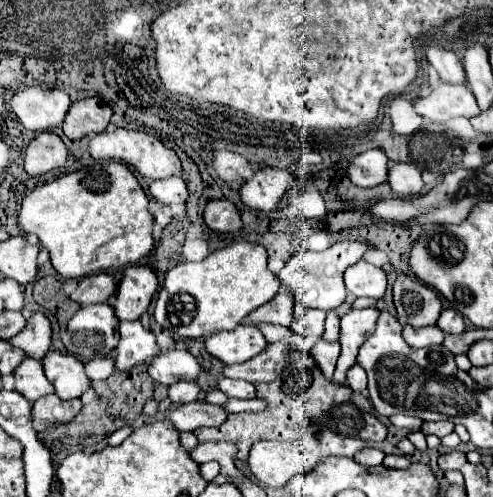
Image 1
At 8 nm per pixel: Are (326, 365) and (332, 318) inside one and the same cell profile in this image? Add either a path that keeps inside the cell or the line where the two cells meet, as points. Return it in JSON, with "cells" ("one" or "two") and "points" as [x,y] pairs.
{"cells":"two","points":[[323,337],[325,340],[328,340],[329,342],[340,341]]}

